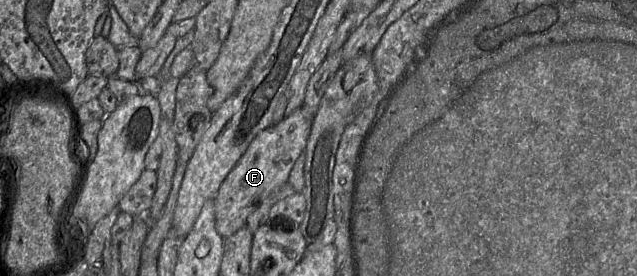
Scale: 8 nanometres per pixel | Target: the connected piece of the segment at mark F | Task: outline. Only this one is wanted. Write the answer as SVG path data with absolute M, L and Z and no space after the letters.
M302 107L279 123L263 129L220 185L215 196L216 230L228 238L246 225L248 216L278 186L286 183L291 169L306 149L314 117L304 114Z

